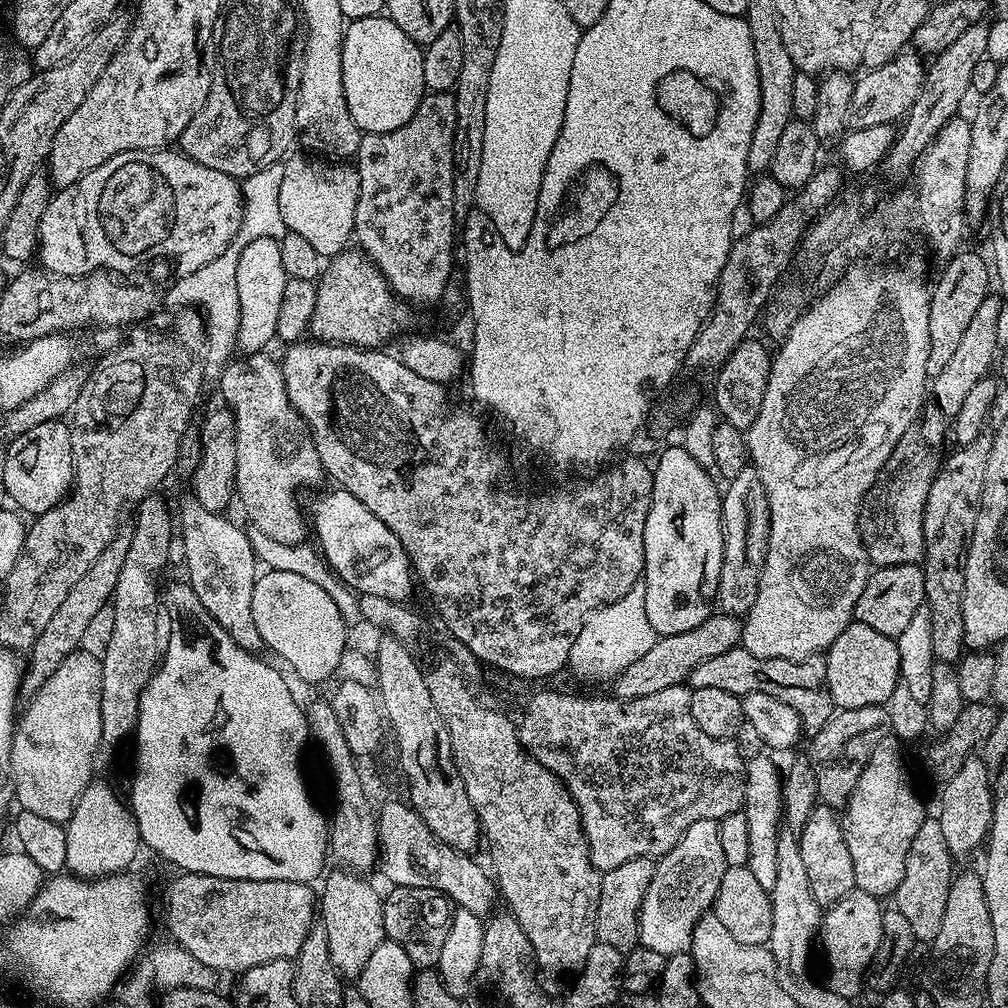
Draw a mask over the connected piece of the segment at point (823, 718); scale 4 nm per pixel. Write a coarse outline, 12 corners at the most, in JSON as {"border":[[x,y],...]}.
{"border":[[743,646],[708,658],[689,689],[786,702],[811,738],[834,714],[826,662],[758,658]]}

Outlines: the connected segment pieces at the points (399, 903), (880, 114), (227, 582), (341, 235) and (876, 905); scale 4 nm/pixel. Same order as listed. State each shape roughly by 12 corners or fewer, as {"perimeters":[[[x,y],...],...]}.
{"perimeters":[[[393,887],[385,937],[413,969],[435,969],[452,925],[437,888]],[[905,50],[857,75],[852,128],[895,125],[922,90],[925,61]],[[198,499],[181,502],[186,580],[240,648],[251,613],[249,533]],[[289,155],[276,212],[321,258],[355,231],[357,172]],[[857,887],[821,915],[826,983],[855,1001],[882,942],[881,897]]]}

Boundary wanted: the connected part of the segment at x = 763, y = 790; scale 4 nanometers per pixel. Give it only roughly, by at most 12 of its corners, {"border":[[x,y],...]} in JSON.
{"border":[[768,754],[747,761],[744,802],[758,886],[774,886],[784,798]]}

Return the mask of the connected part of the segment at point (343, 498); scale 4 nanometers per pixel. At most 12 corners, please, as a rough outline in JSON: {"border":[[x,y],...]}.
{"border":[[342,487],[314,501],[327,564],[360,596],[407,601],[408,551]]}

